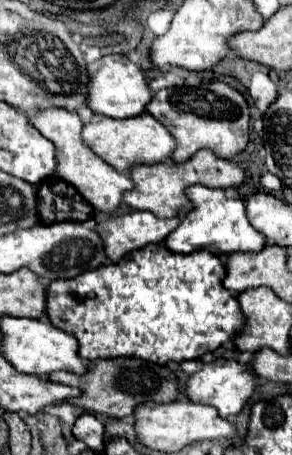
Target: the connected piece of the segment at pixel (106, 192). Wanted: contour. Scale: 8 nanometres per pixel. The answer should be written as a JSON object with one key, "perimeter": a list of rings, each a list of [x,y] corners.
{"perimeter":[[[48,108],[48,112],[34,112],[32,116],[28,116],[28,120],[32,120],[34,128],[46,136],[48,140],[54,142],[56,146],[56,176],[60,176],[62,180],[66,180],[68,184],[76,186],[78,192],[100,212],[104,214],[114,214],[116,208],[120,206],[120,198],[126,190],[132,188],[132,180],[128,174],[120,174],[116,172],[112,166],[108,166],[102,158],[98,158],[84,142],[82,142],[82,122],[78,118],[78,114],[68,112],[64,108]]]}

